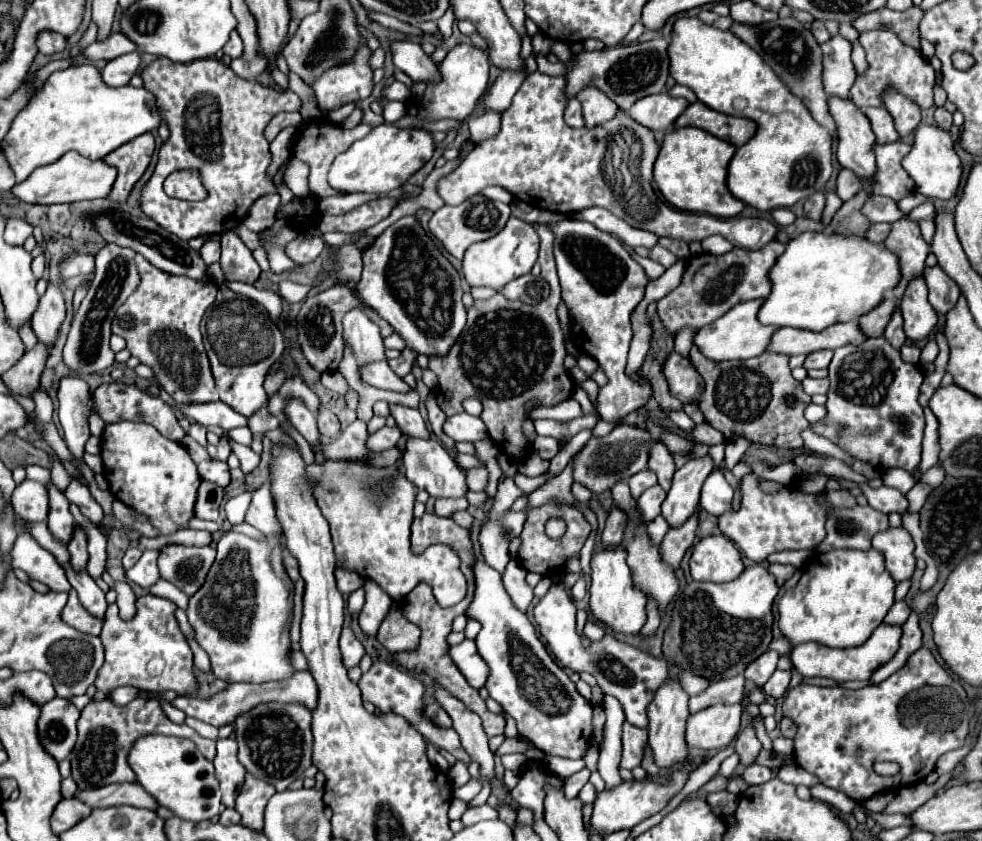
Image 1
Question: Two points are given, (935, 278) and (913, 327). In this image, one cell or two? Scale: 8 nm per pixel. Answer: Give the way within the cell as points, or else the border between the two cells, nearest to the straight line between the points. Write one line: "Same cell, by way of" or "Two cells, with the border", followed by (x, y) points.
Two cells, with the border (923, 276), (928, 288), (928, 303), (930, 303), (930, 305), (934, 308), (934, 311), (936, 311), (936, 313), (938, 314)

